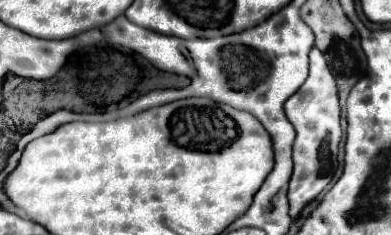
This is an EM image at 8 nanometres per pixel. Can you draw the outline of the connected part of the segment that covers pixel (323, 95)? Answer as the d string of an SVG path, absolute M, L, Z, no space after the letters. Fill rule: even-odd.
M313 47L311 49L311 71L307 81L299 87L295 95L291 95L285 103L285 113L291 125L295 127L295 143L293 143L293 175L289 181L289 215L297 219L307 203L317 199L317 195L331 183L337 171L337 153L341 141L341 107L339 107L339 91L337 83L325 63L323 53Z

